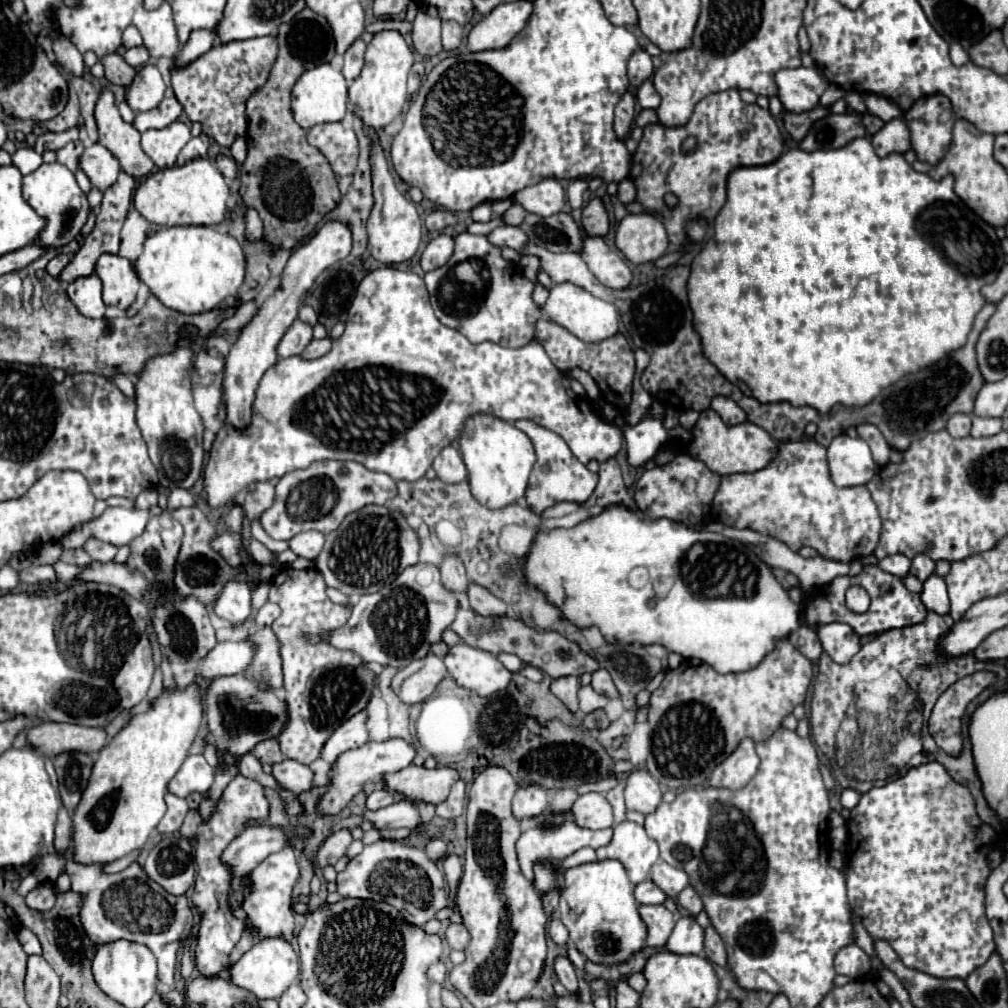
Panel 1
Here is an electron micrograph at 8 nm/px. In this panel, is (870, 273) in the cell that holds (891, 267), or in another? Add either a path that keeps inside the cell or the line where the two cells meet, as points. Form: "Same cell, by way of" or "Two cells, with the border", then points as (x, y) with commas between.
Same cell, by way of (879, 267)

